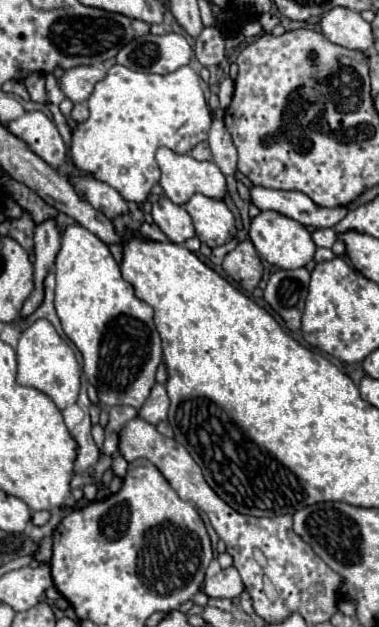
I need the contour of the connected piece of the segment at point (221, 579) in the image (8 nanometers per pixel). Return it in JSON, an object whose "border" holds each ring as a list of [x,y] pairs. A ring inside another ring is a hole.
{"border":[[[227,567],[227,569],[219,571],[215,577],[207,577],[203,583],[203,591],[207,597],[233,599],[233,597],[241,595],[243,581],[235,567]]]}

